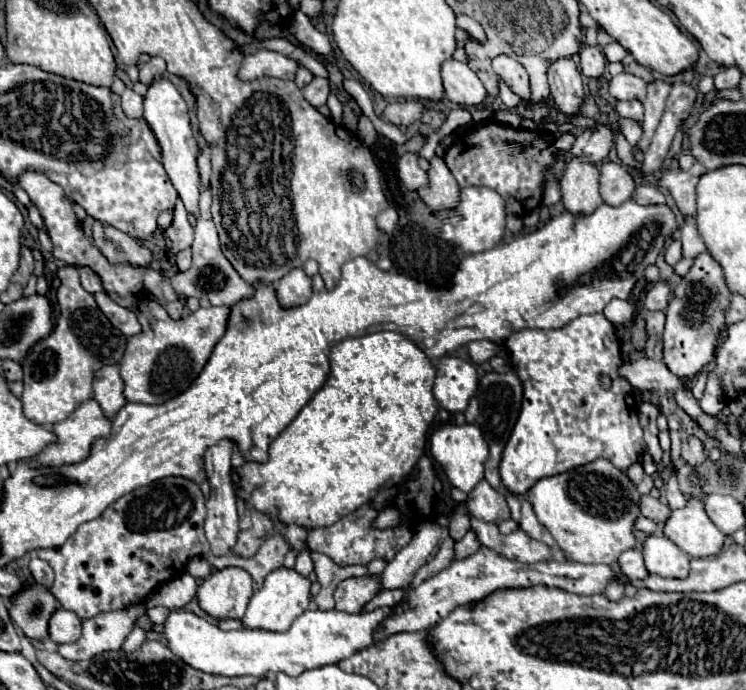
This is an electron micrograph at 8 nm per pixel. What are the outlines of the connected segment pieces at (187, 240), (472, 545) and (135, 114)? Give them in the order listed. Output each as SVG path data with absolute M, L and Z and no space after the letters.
M178 198L176 202L176 210L174 210L174 222L170 228L164 230L164 240L166 240L166 248L172 254L178 254L180 250L188 248L194 240L194 230L186 220L186 208L182 204L182 200Z
M468 530L468 532L466 532L466 536L464 536L462 540L458 540L458 542L456 542L456 546L454 546L456 560L462 560L462 558L472 556L478 548L480 548L480 540L478 540L478 536L474 534L474 530Z
M126 88L122 92L122 110L128 118L142 118L144 116L144 106L142 106L142 96L138 96L134 90Z

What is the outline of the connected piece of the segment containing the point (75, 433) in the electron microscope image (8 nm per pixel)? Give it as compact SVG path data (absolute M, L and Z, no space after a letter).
M88 400L86 404L82 404L80 408L76 408L66 420L54 424L50 430L56 434L56 444L48 444L38 456L36 460L40 464L50 464L50 466L56 466L56 464L76 464L80 460L84 460L92 448L92 442L100 436L108 436L108 428L110 428L110 420L102 414L100 406L96 404L96 400Z

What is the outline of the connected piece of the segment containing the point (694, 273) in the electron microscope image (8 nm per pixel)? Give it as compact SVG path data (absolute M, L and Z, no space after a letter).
M708 252L696 256L692 270L674 290L674 298L666 310L666 332L662 334L662 362L682 382L690 382L704 364L714 360L720 330L724 328L724 308L728 306L728 286L724 284L722 268Z

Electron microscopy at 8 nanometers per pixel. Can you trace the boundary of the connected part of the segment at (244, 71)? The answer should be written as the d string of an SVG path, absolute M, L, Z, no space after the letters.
M258 50L254 54L244 56L242 66L238 70L238 78L242 82L252 82L262 76L270 78L282 78L282 80L294 80L298 64L278 52L268 52L268 50Z

